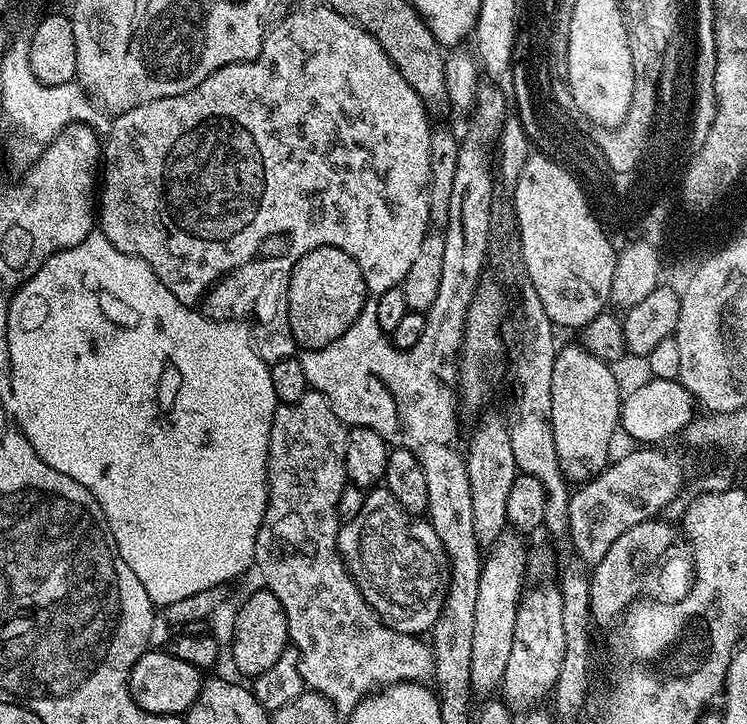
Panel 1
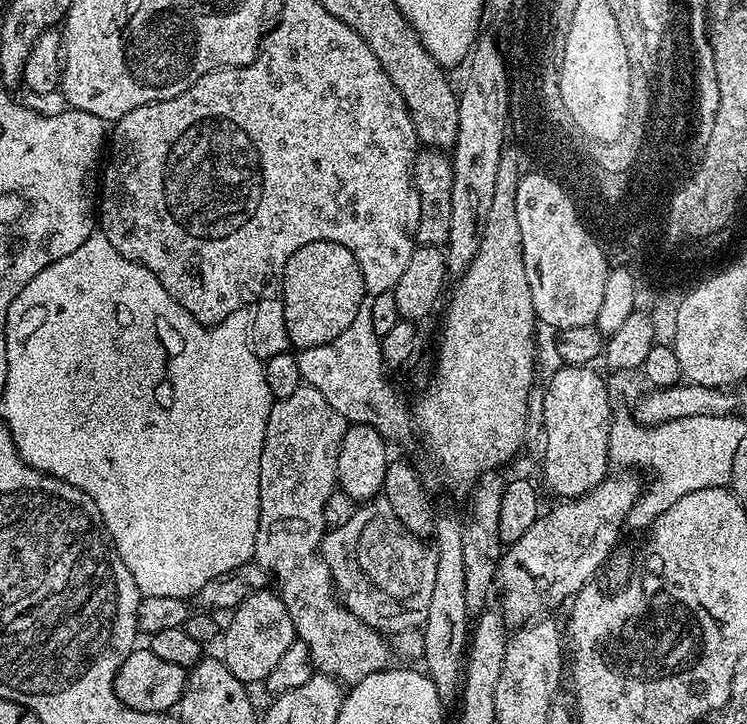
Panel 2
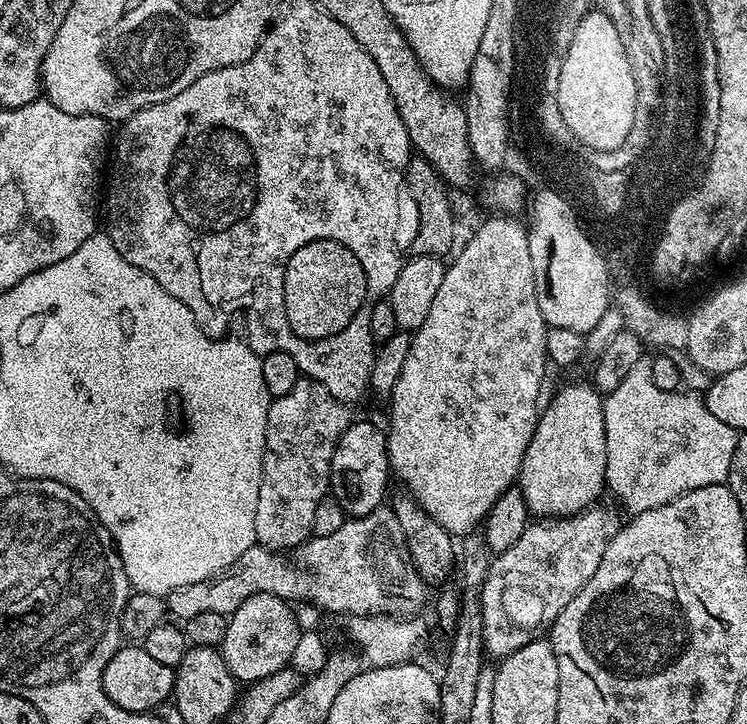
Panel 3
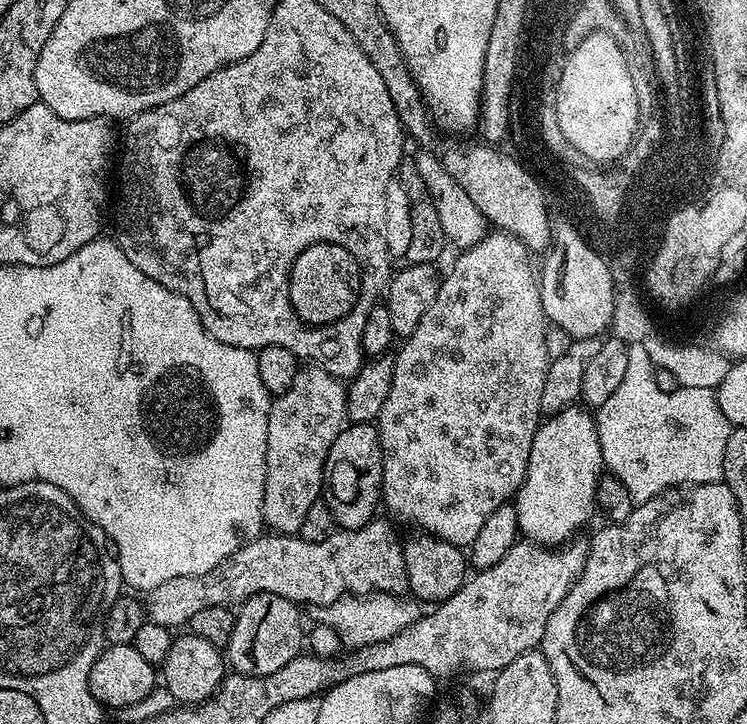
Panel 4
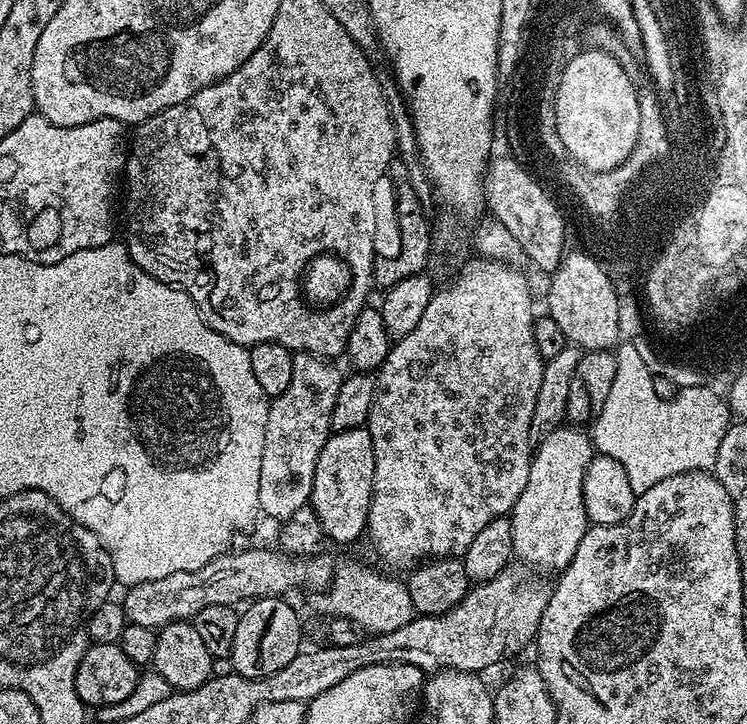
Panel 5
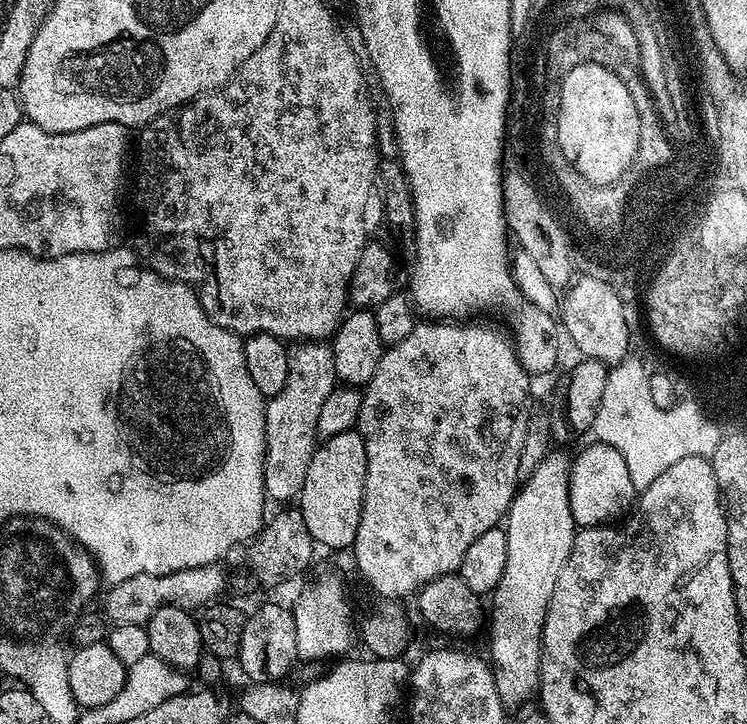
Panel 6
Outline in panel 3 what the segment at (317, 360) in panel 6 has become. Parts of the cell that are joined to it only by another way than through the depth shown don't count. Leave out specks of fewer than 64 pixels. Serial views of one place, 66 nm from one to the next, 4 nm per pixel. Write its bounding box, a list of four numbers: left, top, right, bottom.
[254,378,350,552]

